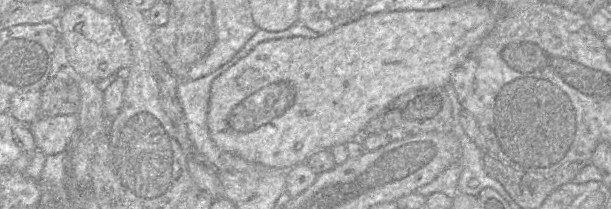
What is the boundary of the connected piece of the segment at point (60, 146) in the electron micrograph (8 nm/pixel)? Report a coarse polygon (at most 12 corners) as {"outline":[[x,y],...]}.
{"outline":[[77,114],[29,124],[37,150],[66,152],[79,131]]}

